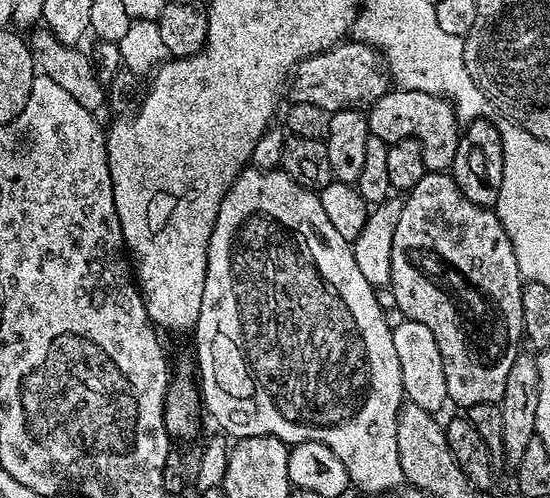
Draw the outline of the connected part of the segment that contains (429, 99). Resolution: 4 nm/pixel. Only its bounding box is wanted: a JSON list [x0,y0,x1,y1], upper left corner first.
[366,89,462,172]

